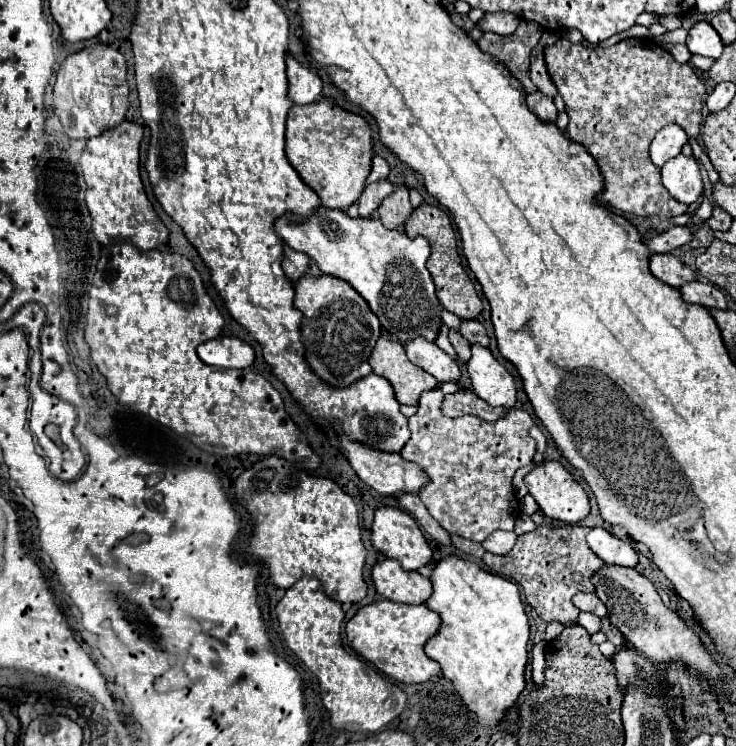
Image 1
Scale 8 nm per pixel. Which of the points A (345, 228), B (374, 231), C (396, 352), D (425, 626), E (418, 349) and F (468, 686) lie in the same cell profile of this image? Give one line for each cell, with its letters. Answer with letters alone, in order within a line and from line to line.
A B
C
D
E
F

